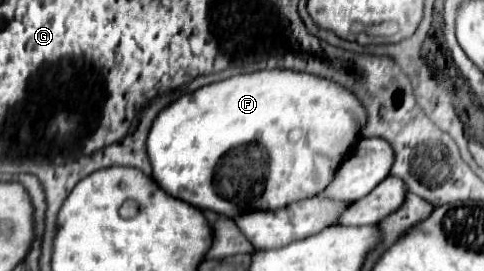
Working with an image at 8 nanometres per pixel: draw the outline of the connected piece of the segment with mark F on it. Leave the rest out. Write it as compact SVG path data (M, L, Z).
M266 69L234 75L230 79L204 85L190 95L182 95L158 113L148 133L146 147L148 159L152 163L152 179L168 195L180 195L182 201L198 209L210 209L230 217L230 205L226 205L222 197L214 197L214 189L210 189L214 165L218 165L218 157L222 157L226 149L234 149L234 145L250 145L250 141L254 139L262 141L262 149L270 153L270 181L266 181L266 197L262 197L262 209L280 209L290 205L292 201L308 199L314 193L326 189L326 185L334 179L334 173L342 163L342 157L346 157L346 151L350 151L354 139L360 137L360 129L364 127L364 123L364 107L350 91L346 91L338 83L310 73Z

